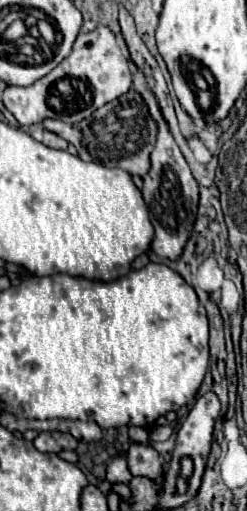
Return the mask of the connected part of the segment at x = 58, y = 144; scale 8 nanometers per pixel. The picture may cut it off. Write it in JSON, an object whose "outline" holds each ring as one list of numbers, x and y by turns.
{"outline":[[49,131,43,133,43,143,45,143,47,147,53,147,53,149,67,149,67,145,69,145,65,139,61,139,59,135,49,133]]}

